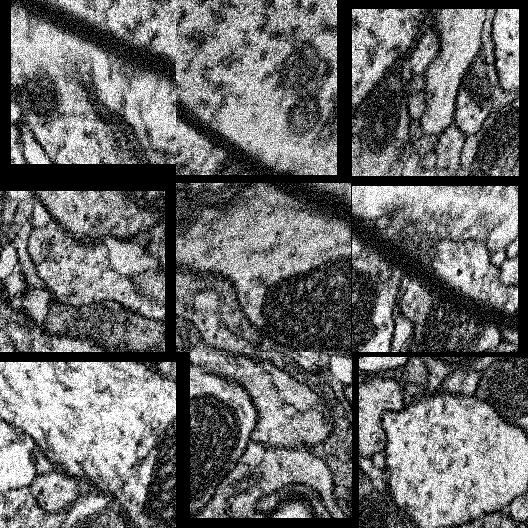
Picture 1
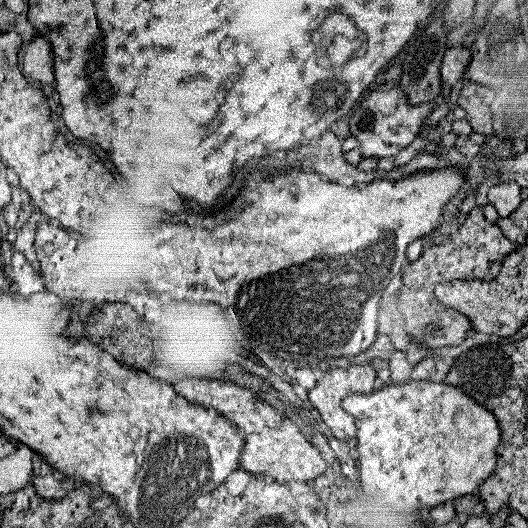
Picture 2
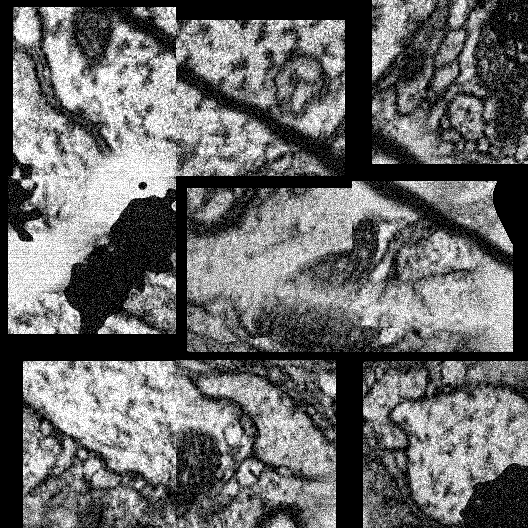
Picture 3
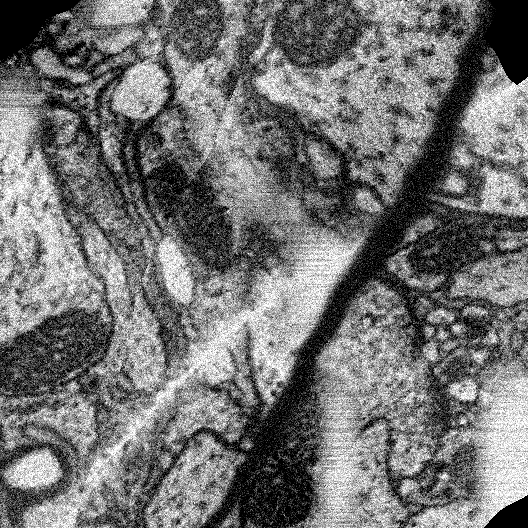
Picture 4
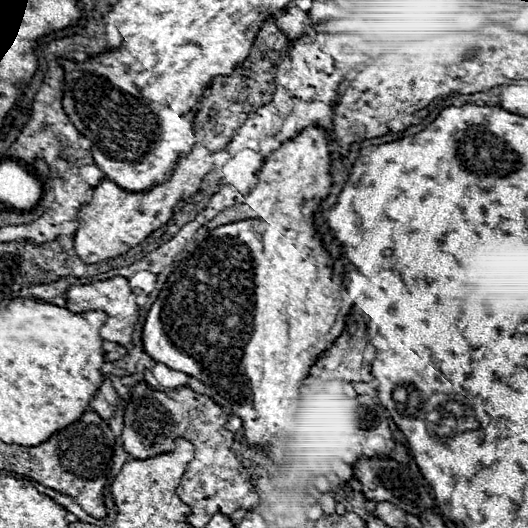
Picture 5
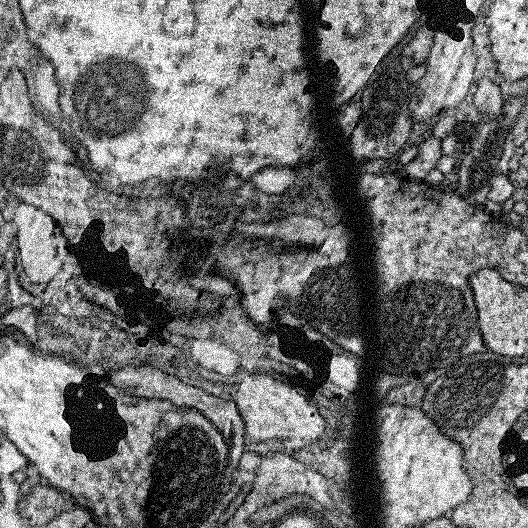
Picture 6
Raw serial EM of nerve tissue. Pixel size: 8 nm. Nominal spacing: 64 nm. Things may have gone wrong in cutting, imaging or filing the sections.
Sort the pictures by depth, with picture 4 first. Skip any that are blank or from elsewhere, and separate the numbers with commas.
4, 6, 1, 5, 2, 3

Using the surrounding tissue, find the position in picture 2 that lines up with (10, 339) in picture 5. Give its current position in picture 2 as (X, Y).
(402, 484)

